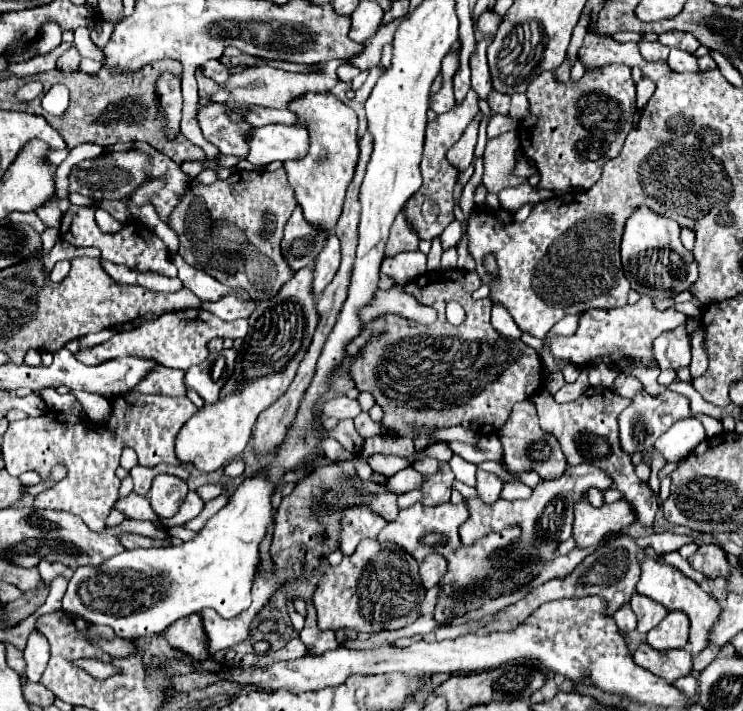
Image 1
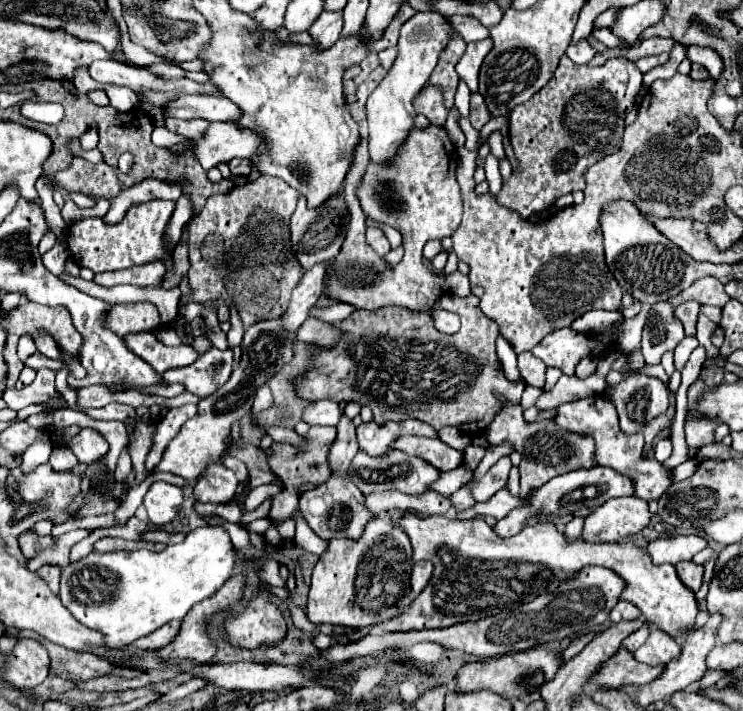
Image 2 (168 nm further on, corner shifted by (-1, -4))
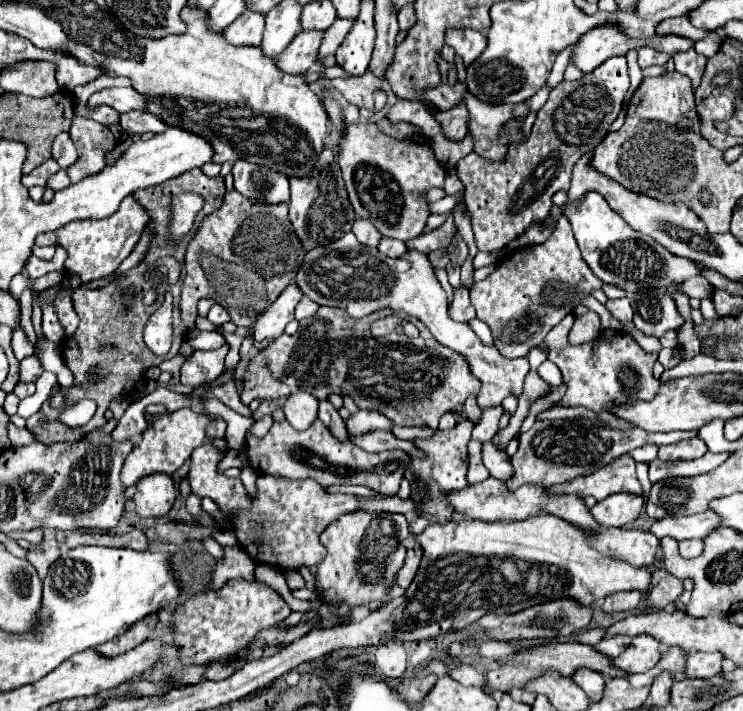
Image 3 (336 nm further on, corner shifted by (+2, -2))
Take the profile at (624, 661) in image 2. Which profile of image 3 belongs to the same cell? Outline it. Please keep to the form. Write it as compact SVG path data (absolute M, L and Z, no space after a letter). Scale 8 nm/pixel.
M547 642L529 650L523 650L515 656L511 656L507 662L501 662L497 670L491 670L487 674L487 688L489 690L501 690L501 692L509 692L511 688L521 688L525 686L531 678L541 676L547 670L555 670L561 676L573 676L573 672L577 668L591 668L595 672L601 672L605 676L627 676L625 672L619 672L615 666L611 666L611 660L603 654L599 654L593 646L585 646L585 644L555 644L555 642Z

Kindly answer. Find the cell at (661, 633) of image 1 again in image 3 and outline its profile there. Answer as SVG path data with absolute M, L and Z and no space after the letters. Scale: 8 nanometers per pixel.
M641 634L635 636L627 650L621 656L613 658L611 664L615 664L615 668L621 668L627 674L643 674L651 670L659 660L661 660L659 642L647 634Z

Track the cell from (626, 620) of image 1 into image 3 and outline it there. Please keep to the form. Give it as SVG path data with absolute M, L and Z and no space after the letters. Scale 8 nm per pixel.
M631 590L631 592L615 592L615 596L605 596L603 598L601 608L607 614L611 614L611 612L627 612L627 610L633 610L639 604L641 598L643 598L643 594L635 592L635 590Z

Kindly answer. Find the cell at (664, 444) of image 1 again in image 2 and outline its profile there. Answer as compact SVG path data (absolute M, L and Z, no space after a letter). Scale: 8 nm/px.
M670 438L660 440L658 446L654 448L654 458L656 458L658 462L664 462L664 460L670 458L670 454L672 454L672 440L670 440Z

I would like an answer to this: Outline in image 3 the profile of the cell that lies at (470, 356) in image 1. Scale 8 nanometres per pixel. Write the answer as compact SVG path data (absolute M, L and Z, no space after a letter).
M321 306L315 316L299 322L297 334L279 336L249 362L243 374L241 402L249 406L255 398L273 400L289 396L295 390L311 392L319 400L325 400L329 392L335 392L351 396L361 410L381 412L397 426L437 428L445 412L463 404L467 396L479 394L481 382L469 372L465 358L431 338L431 332L419 320L409 318L419 328L419 338L407 338L405 334L373 338L369 332L371 322L387 314L393 314L393 310L383 308L371 316L353 320L341 308Z

